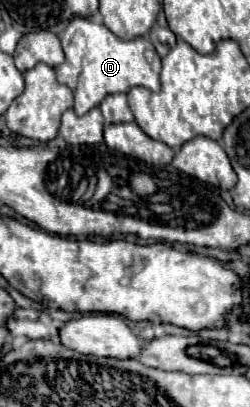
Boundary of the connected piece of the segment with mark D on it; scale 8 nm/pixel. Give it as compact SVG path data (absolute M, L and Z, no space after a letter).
M73 17L61 37L61 45L65 51L65 63L55 67L55 73L57 81L73 91L73 109L77 115L85 115L89 109L99 107L99 103L111 93L127 93L133 87L159 91L161 59L147 37L123 41L105 25L93 23L85 17Z

